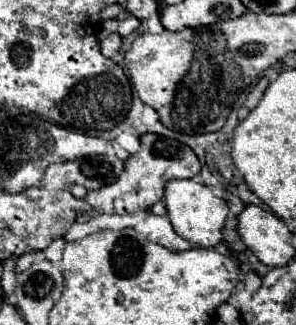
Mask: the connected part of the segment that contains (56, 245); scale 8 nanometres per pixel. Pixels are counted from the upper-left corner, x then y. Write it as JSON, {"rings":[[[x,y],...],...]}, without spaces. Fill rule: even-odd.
{"rings":[[[63,237],[53,239],[53,241],[45,247],[45,251],[43,251],[45,259],[47,259],[47,261],[51,261],[51,263],[57,263],[57,261],[61,259],[61,251],[63,251],[65,243],[67,243],[67,239],[63,239]]]}

